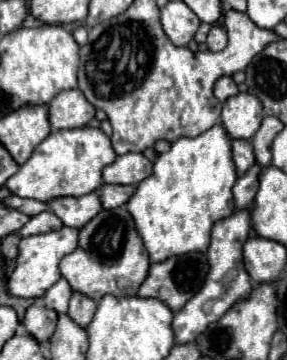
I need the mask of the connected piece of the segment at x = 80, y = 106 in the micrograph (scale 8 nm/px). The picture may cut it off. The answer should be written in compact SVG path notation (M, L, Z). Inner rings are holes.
M79 88L63 90L49 102L49 122L53 130L81 128L95 118L95 106Z

